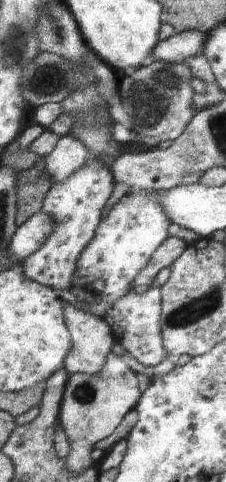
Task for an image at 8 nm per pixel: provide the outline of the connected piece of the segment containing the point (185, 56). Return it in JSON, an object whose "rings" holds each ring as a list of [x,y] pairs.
{"rings":[[[199,30],[176,33],[159,42],[153,55],[160,61],[169,63],[187,61],[189,58],[203,53],[207,34],[209,33]]]}

